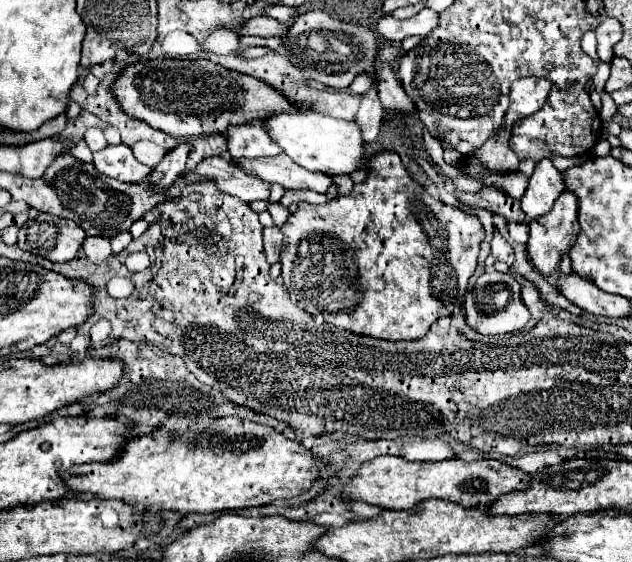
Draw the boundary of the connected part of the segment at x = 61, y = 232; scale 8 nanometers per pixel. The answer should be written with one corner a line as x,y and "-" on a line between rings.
40,213
18,233
18,247
50,261
72,261
86,233
74,221

